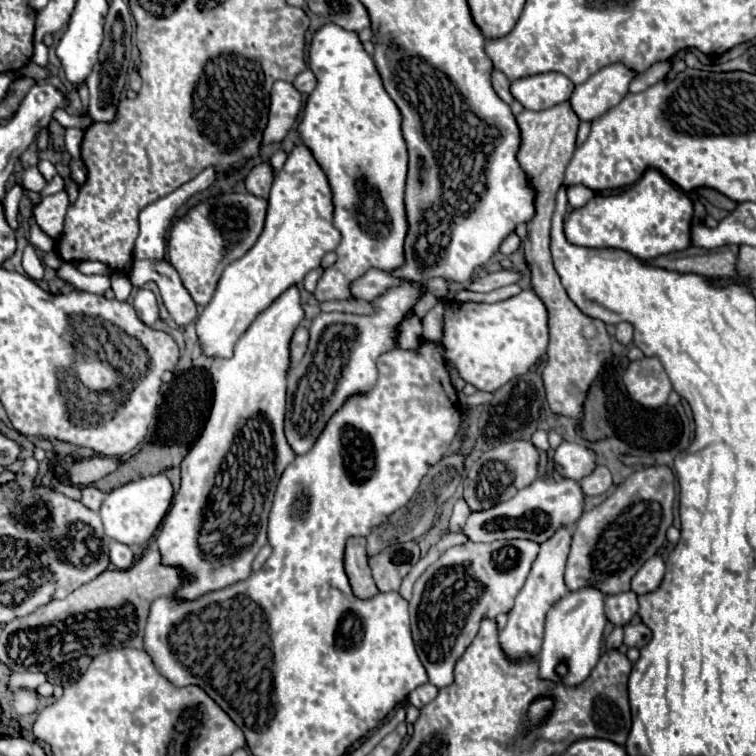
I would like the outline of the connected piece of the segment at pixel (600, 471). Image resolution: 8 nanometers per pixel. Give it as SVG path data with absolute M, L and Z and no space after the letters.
M597 466L595 472L589 474L589 476L585 476L579 484L581 484L581 490L583 490L587 496L591 496L591 498L597 498L597 496L607 494L607 492L611 490L611 486L613 486L611 474L609 474L607 468L603 468L603 466Z

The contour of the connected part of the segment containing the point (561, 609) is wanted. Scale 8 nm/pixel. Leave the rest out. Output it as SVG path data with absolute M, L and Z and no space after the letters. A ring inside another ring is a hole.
M581 588L581 592L569 592L561 600L557 600L557 604L547 612L547 620L545 620L545 638L543 638L543 646L539 652L539 674L541 674L541 678L549 678L553 682L563 682L565 686L581 684L589 676L589 672L595 668L595 664L601 656L601 638L603 638L605 626L607 626L605 596L601 596L601 592L597 592L597 588ZM559 662L567 664L565 676L561 676L557 672Z

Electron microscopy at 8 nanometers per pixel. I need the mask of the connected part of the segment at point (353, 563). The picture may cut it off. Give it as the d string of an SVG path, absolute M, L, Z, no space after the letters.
M349 538L345 546L345 574L357 598L371 598L379 590L371 578L365 554L365 538Z

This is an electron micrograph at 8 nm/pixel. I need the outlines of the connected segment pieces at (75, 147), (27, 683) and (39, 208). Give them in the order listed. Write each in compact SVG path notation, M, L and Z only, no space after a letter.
M67 128L65 132L65 146L73 159L80 159L81 144L85 130L79 128Z
M13 672L11 674L11 690L15 688L31 688L35 690L37 686L41 686L47 680L43 672Z
M57 192L35 204L33 216L39 226L59 226L59 232L63 232L67 208L69 208L67 192Z

